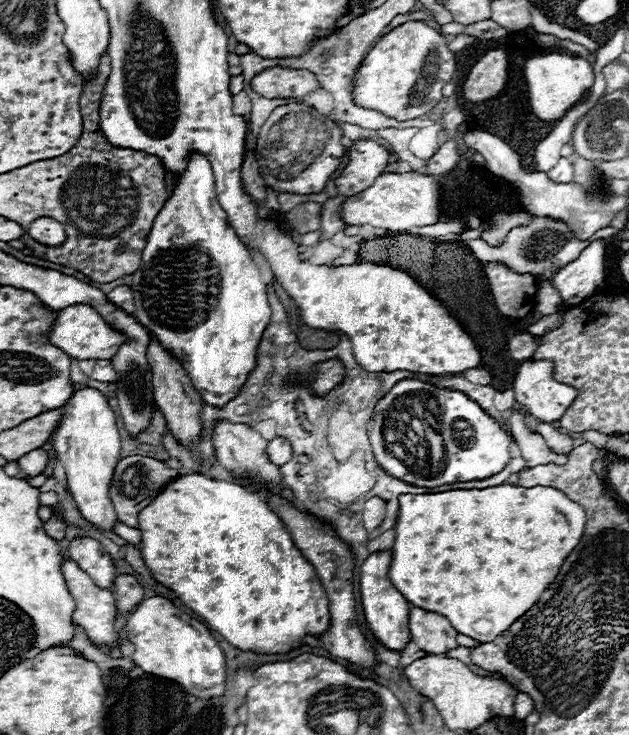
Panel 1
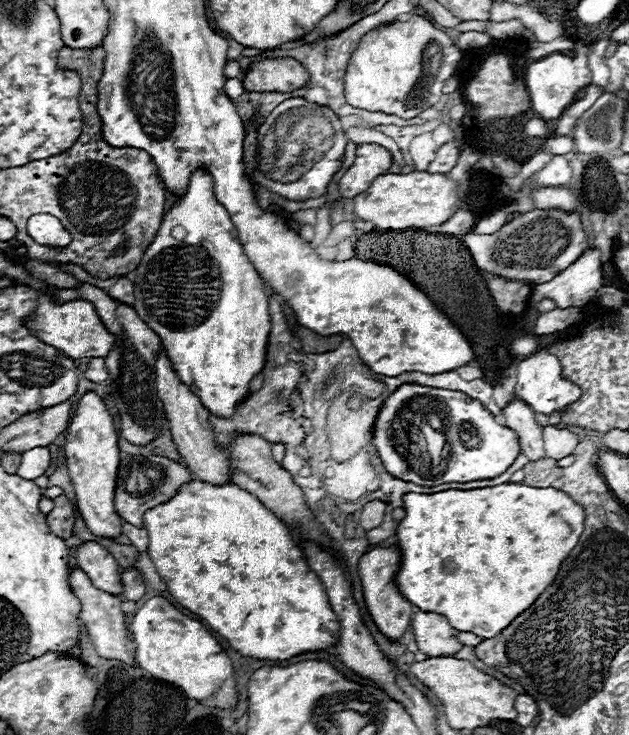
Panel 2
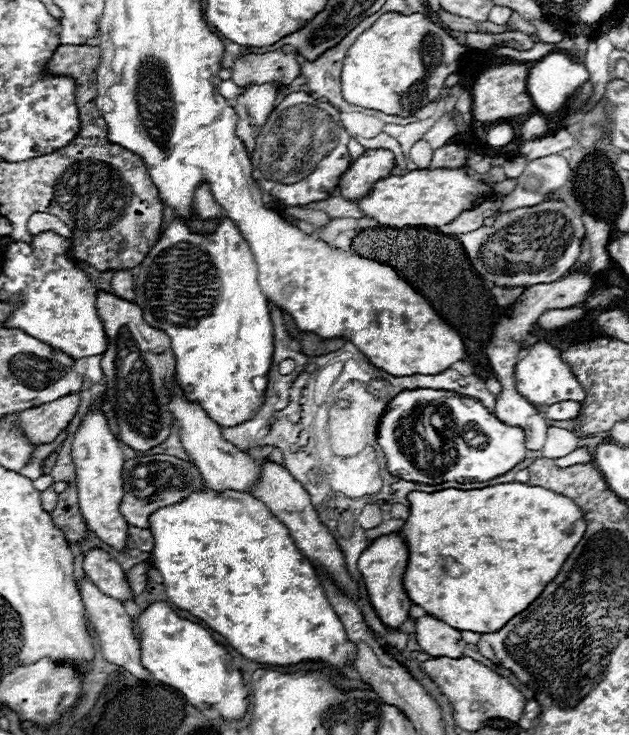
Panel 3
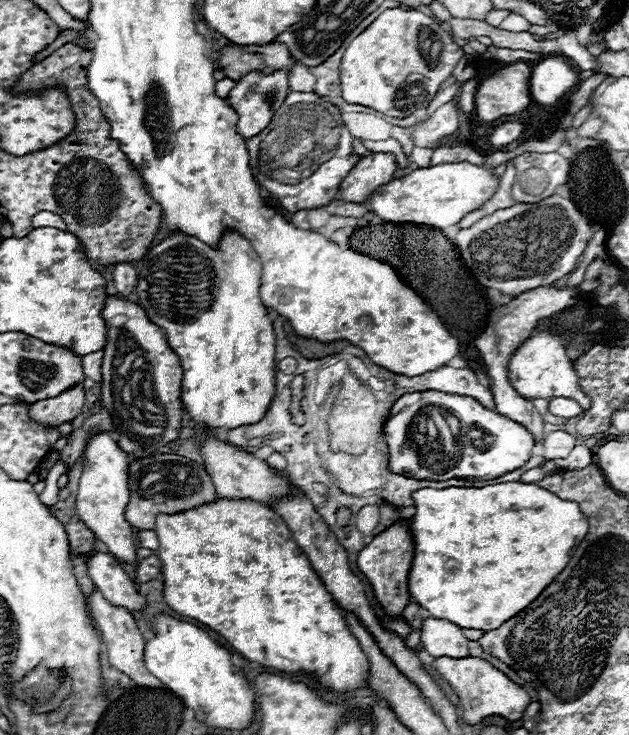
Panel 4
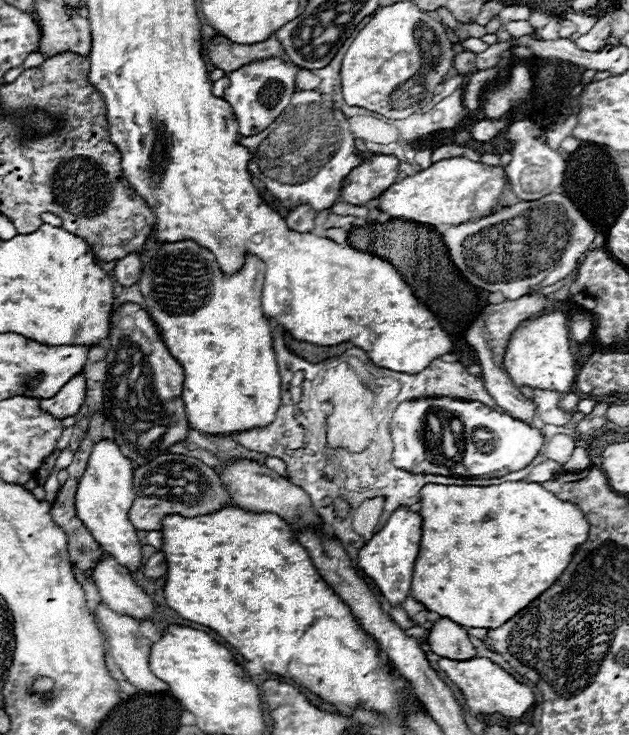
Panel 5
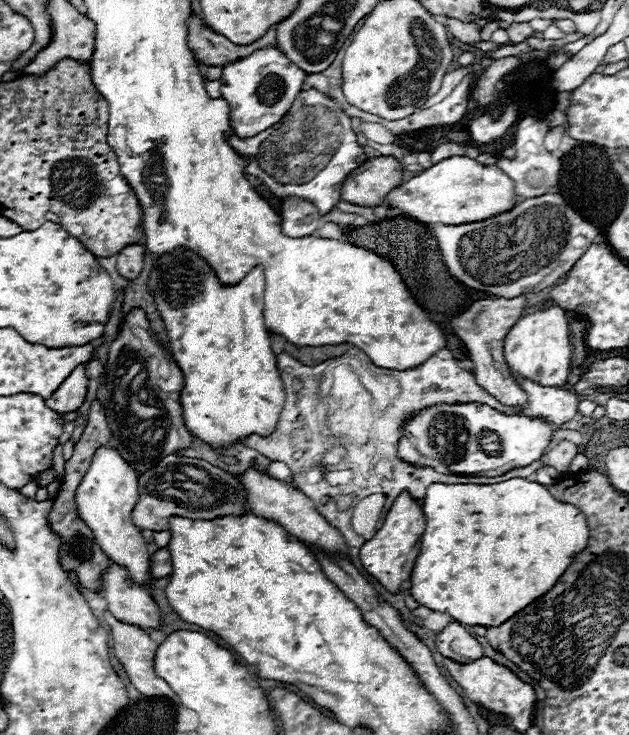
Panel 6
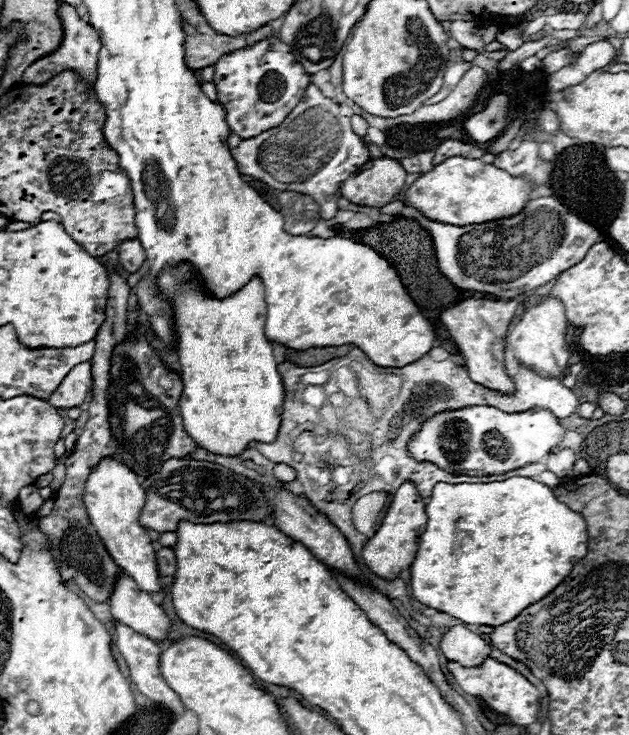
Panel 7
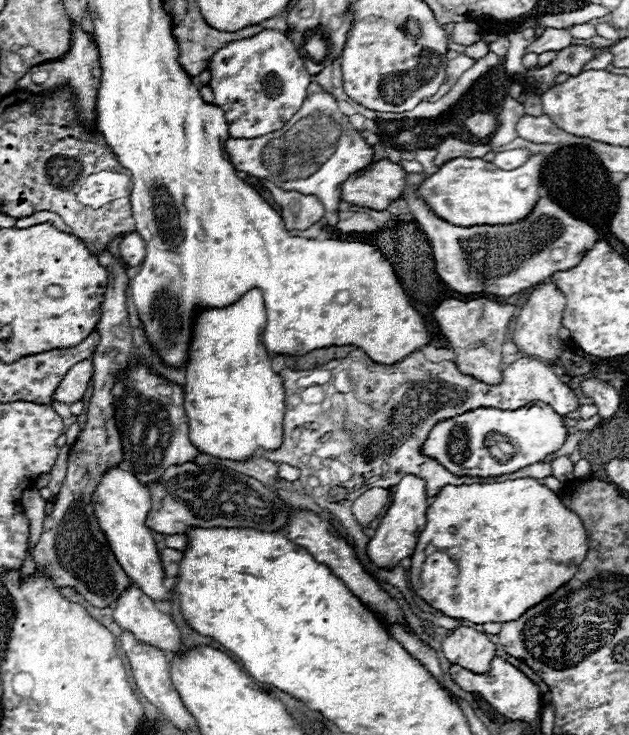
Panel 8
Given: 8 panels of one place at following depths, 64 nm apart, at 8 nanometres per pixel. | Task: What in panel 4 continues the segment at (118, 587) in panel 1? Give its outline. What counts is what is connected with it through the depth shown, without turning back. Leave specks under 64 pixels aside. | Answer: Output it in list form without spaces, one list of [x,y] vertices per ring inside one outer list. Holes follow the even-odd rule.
[[[150,556],[150,558],[144,558],[142,562],[138,562],[136,566],[136,584],[144,584],[148,580],[154,580],[158,574],[160,574],[160,560],[158,556]]]

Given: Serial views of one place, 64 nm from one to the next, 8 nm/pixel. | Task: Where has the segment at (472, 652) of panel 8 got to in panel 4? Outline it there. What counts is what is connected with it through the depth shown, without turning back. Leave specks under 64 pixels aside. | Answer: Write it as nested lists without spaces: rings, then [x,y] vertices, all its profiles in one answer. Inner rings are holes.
[[[426,618],[420,628],[422,646],[436,656],[468,656],[468,638],[448,620]]]

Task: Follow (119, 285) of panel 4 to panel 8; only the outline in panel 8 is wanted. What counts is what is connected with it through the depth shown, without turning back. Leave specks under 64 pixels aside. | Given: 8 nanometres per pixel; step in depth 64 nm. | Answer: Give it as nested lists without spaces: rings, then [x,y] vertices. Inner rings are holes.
[[[136,232],[122,238],[122,242],[120,242],[120,258],[122,258],[122,262],[126,266],[134,268],[134,266],[142,264],[144,256],[146,256],[146,244]]]

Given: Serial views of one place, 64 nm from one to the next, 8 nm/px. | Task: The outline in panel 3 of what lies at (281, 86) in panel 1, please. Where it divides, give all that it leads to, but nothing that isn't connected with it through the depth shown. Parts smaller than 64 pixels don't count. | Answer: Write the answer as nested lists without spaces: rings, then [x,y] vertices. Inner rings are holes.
[[[282,52],[240,56],[232,66],[232,80],[238,86],[250,86],[250,84],[260,86],[260,84],[274,82],[286,88],[300,74],[302,72],[296,54],[282,54]]]

